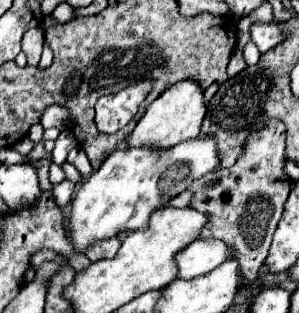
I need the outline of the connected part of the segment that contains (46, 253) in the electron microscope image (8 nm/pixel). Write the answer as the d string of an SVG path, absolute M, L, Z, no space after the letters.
M41 249L41 251L37 251L37 253L33 253L33 255L31 255L31 265L33 265L35 269L39 269L39 267L41 267L41 263L51 261L55 255L57 255L57 253L55 253L53 249Z

